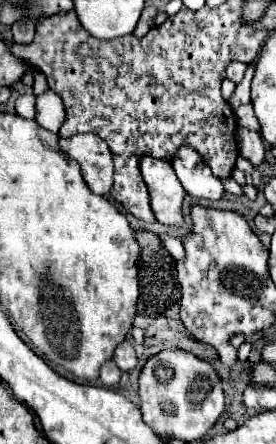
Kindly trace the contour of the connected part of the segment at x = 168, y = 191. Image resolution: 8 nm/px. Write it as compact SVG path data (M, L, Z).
M146 154L140 158L140 174L148 186L150 206L156 220L166 226L180 226L182 224L180 208L186 192L178 182L170 162Z

